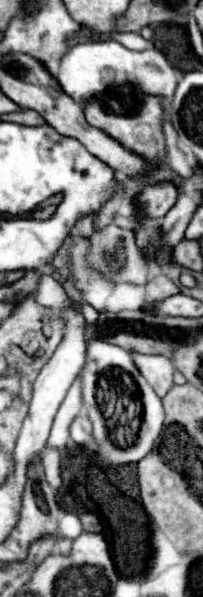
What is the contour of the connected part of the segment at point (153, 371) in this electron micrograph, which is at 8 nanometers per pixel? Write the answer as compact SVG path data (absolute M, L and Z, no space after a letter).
M134 354L134 364L160 398L164 398L168 390L174 386L174 364L170 358Z

